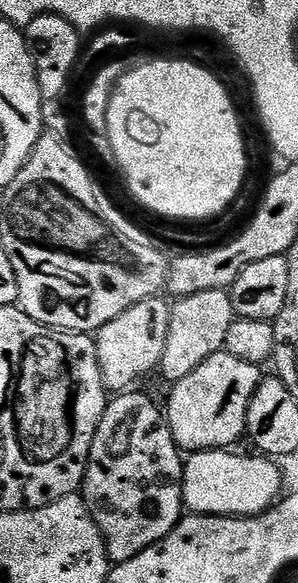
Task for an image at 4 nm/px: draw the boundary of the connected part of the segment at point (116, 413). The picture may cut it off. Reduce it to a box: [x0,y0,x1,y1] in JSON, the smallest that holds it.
[82,390,184,565]

